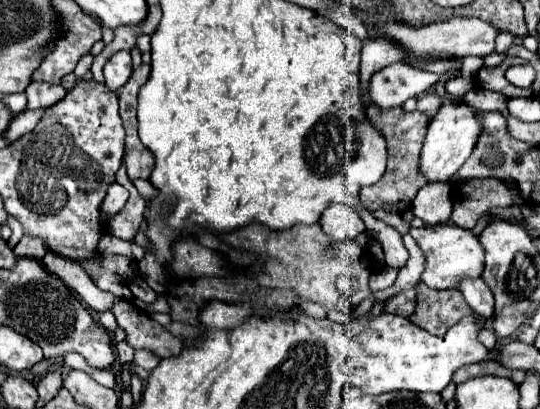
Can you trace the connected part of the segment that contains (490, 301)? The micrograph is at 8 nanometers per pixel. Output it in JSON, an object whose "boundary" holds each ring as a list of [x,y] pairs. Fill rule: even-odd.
{"boundary":[[[466,279],[460,283],[458,291],[466,297],[468,305],[482,317],[490,319],[494,315],[494,297],[490,287],[484,283],[484,279]]]}

